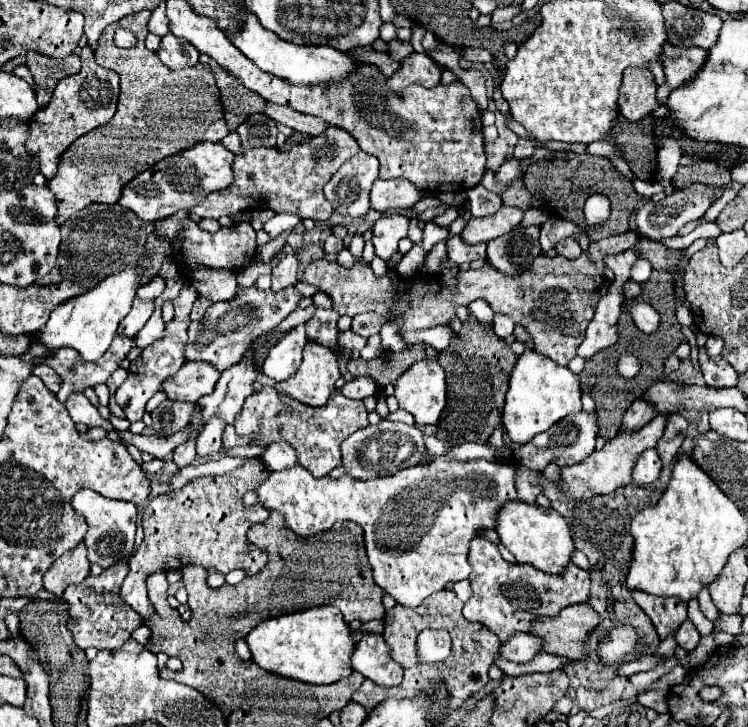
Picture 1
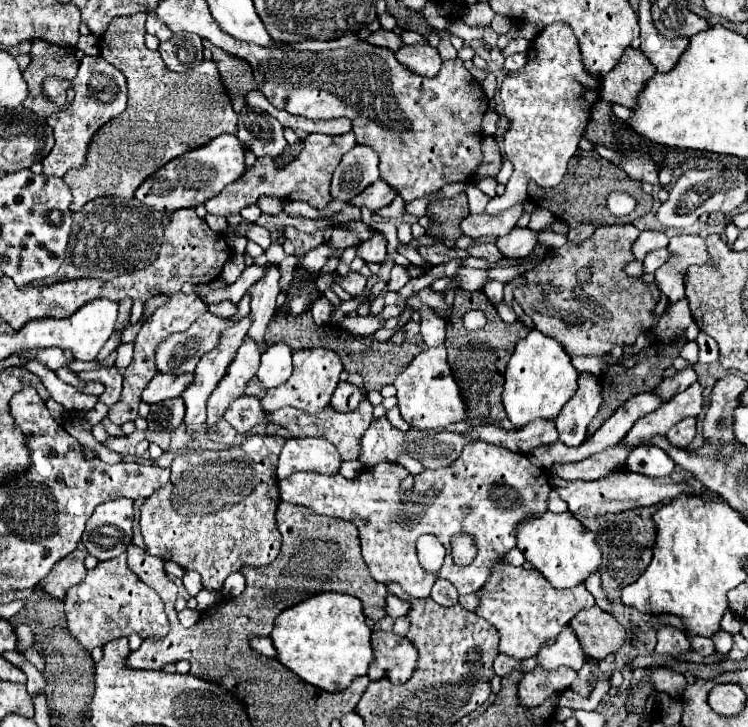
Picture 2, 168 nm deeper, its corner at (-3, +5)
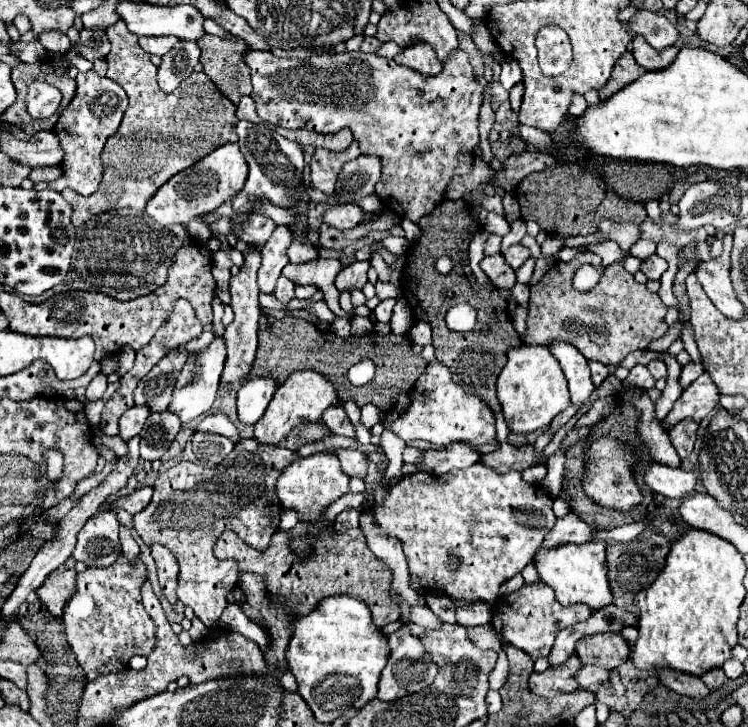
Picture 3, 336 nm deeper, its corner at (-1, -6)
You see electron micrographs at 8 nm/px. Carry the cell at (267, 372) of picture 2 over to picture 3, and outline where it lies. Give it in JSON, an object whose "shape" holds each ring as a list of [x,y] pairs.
{"shape":[[[261,375],[247,379],[243,387],[237,393],[237,413],[243,423],[257,423],[257,419],[263,417],[275,389],[277,381],[271,375]]]}

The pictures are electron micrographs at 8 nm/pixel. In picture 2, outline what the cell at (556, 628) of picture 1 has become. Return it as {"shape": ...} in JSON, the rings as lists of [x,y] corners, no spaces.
{"shape":[[[599,606],[587,608],[571,620],[571,628],[579,636],[585,654],[593,660],[603,660],[615,654],[627,638],[625,628]]]}

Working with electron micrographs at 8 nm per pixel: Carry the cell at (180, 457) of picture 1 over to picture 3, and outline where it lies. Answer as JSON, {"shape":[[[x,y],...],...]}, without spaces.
{"shape":[[[215,337],[215,341],[207,349],[191,353],[183,371],[177,377],[177,385],[175,385],[175,393],[173,393],[173,401],[169,405],[169,411],[177,413],[183,423],[191,423],[193,419],[205,415],[213,407],[223,365],[225,365],[225,341],[223,341],[223,337]]]}

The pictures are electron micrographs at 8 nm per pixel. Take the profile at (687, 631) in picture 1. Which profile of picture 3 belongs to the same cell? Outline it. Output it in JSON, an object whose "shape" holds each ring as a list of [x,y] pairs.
{"shape":[[[715,667],[713,671],[705,671],[705,675],[701,675],[701,679],[703,679],[703,683],[705,683],[709,689],[717,689],[717,687],[725,681],[725,673],[723,673],[723,669]]]}

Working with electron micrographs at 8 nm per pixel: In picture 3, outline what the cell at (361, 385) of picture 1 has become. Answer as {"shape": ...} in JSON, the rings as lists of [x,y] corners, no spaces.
{"shape":[[[341,405],[329,407],[329,409],[323,413],[321,421],[323,421],[335,435],[343,435],[343,437],[351,437],[351,439],[355,437],[355,427],[353,427],[353,423],[349,421],[349,417],[347,417],[347,413],[345,413],[345,409],[343,409]]]}

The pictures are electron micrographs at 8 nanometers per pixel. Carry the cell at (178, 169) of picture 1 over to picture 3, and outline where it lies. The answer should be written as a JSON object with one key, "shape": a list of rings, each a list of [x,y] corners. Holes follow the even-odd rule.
{"shape":[[[227,143],[211,151],[207,157],[183,169],[175,177],[171,177],[157,193],[147,201],[145,211],[161,225],[187,225],[193,217],[207,215],[223,205],[227,199],[233,199],[245,185],[247,179],[247,163],[243,153],[239,151],[237,143]],[[177,187],[177,189],[175,189]]]}

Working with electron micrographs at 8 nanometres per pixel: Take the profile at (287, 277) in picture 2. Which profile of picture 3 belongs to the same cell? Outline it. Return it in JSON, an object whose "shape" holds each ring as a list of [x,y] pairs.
{"shape":[[[281,275],[279,281],[277,281],[277,285],[275,285],[275,291],[273,293],[275,293],[275,297],[281,303],[289,303],[293,299],[293,289],[295,289],[295,285],[285,275]]]}

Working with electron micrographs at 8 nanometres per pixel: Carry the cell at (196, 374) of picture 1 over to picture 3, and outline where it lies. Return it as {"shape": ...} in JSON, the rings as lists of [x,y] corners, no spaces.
{"shape":[[[135,405],[135,407],[131,407],[129,411],[125,411],[125,415],[121,415],[121,419],[119,419],[119,429],[121,429],[121,437],[125,439],[125,441],[129,441],[131,437],[135,437],[135,435],[139,435],[139,431],[141,431],[141,427],[143,427],[143,423],[147,421],[147,417],[149,417],[149,407],[145,407],[145,405]]]}

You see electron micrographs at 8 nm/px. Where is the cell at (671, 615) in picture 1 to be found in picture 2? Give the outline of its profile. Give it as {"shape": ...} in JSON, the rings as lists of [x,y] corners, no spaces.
{"shape":[[[663,626],[657,632],[657,654],[669,654],[671,658],[681,658],[681,654],[691,652],[691,644],[687,642],[687,638],[683,636],[683,632],[679,632],[679,628],[673,626]]]}

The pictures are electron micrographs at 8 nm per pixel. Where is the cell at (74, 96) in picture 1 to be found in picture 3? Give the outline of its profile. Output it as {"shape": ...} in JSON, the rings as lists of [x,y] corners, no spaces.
{"shape":[[[95,71],[79,73],[77,75],[77,93],[73,101],[67,105],[67,109],[61,113],[59,121],[53,127],[53,133],[57,135],[61,149],[65,151],[61,161],[61,177],[51,183],[35,183],[35,189],[55,189],[63,191],[71,187],[73,191],[81,195],[91,195],[103,177],[103,165],[101,165],[101,151],[105,141],[119,129],[119,123],[123,119],[123,113],[127,109],[127,95],[119,87],[119,83],[99,77]]]}

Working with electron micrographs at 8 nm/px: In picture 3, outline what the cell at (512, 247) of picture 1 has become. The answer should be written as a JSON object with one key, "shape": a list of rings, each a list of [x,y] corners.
{"shape":[[[521,243],[519,245],[513,245],[513,247],[509,247],[505,253],[503,253],[503,257],[505,257],[505,261],[513,267],[513,269],[519,269],[527,259],[529,259],[529,249],[527,247],[523,247]]]}

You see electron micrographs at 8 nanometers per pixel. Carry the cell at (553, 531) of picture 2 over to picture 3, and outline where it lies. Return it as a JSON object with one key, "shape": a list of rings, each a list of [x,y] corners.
{"shape":[[[589,541],[581,545],[563,543],[561,547],[553,547],[549,551],[537,551],[533,557],[535,569],[539,579],[555,591],[555,597],[561,605],[575,605],[585,603],[593,611],[603,609],[605,605],[613,603],[611,589],[607,583],[607,563],[605,563],[605,543],[603,541]]]}

